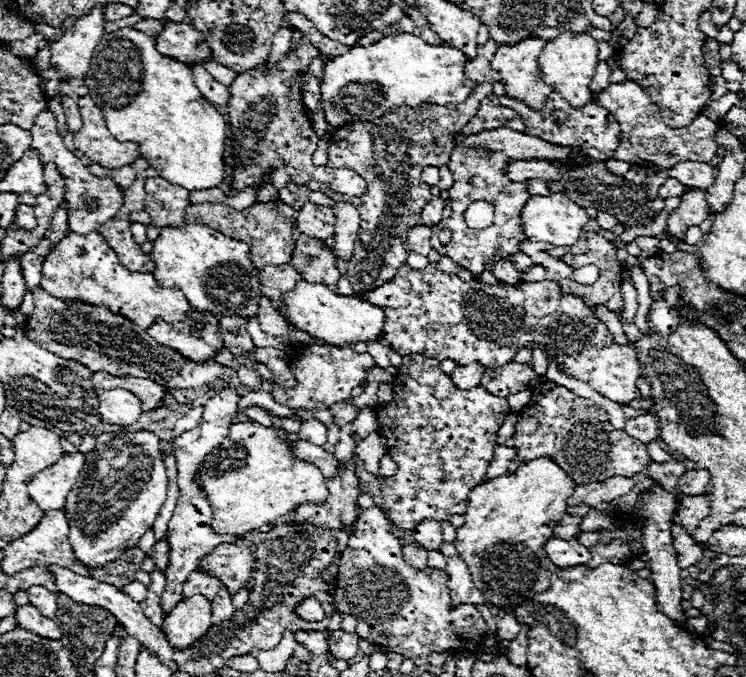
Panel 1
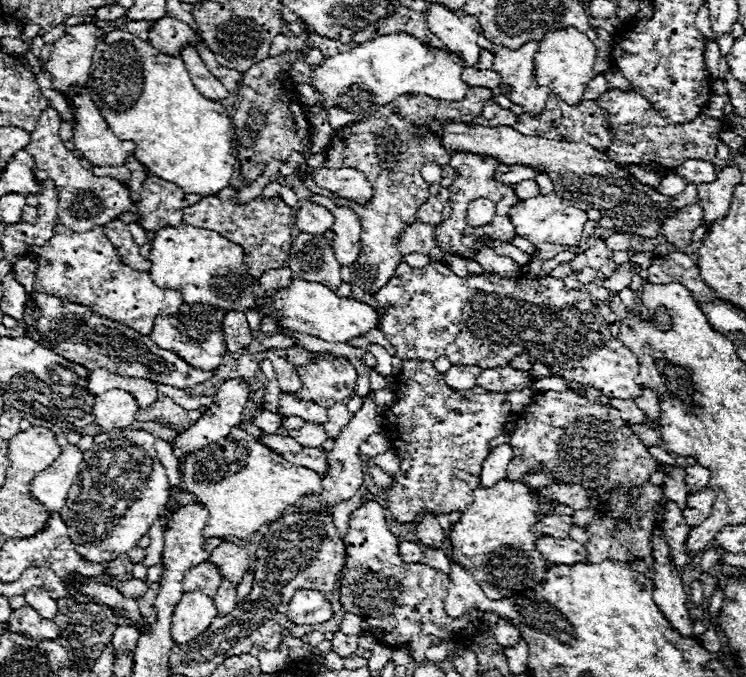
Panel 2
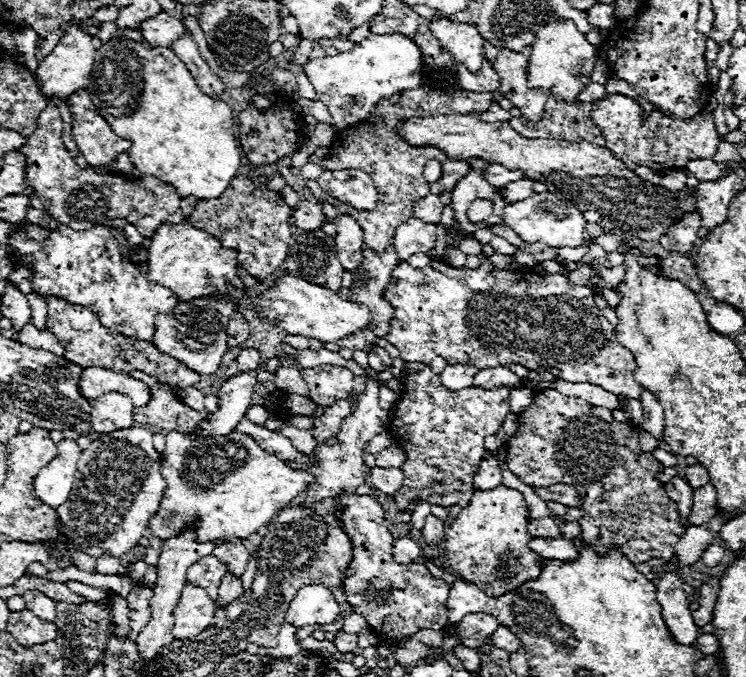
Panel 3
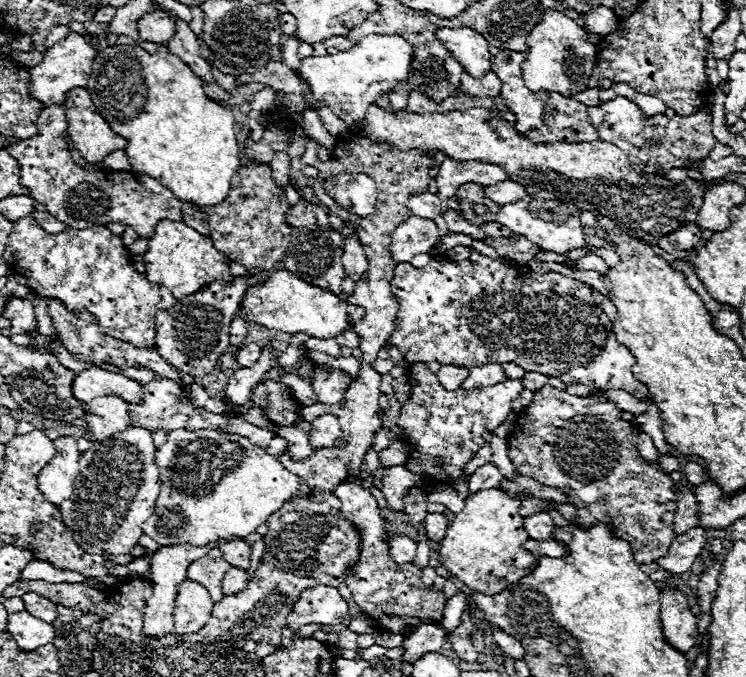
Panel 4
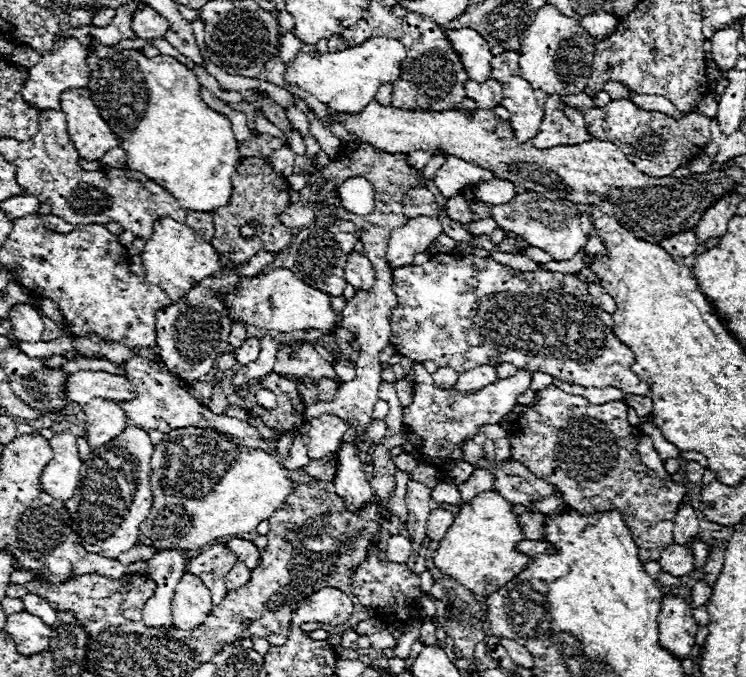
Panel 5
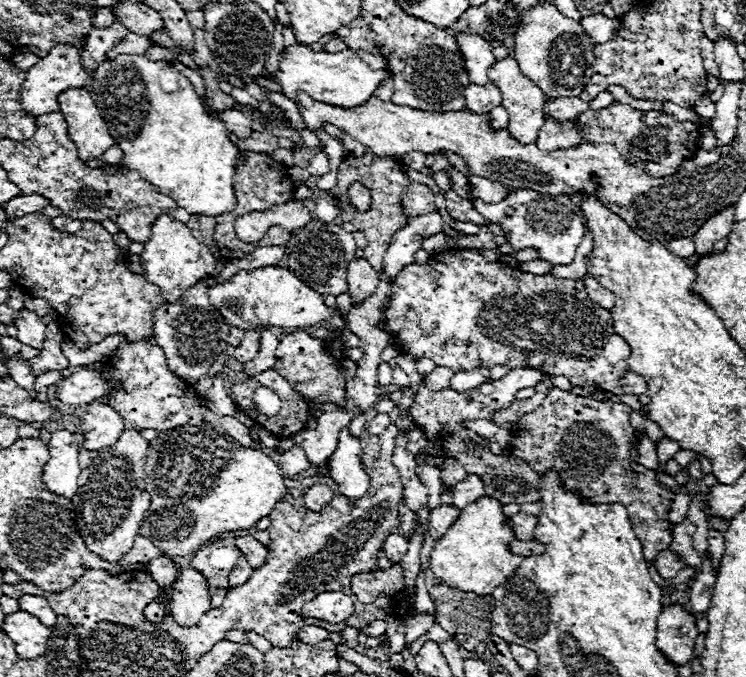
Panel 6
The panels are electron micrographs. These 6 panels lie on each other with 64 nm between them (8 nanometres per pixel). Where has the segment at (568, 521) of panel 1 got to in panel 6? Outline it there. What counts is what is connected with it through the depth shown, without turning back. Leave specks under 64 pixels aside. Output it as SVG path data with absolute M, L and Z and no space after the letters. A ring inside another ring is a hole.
M518 512L510 518L510 524L516 532L516 538L518 540L534 540L534 528L538 526L538 516L530 516L530 514L524 514L524 512Z

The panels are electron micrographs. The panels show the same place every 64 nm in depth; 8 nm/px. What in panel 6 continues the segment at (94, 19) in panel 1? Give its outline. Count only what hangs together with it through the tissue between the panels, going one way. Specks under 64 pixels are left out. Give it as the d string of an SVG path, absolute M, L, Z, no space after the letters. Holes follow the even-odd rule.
M58 44L48 52L48 56L40 58L40 62L28 70L28 76L20 90L20 102L24 108L28 108L28 112L34 112L34 116L58 112L58 94L68 88L84 88L88 84L88 78L88 70L80 64L80 48L72 44Z

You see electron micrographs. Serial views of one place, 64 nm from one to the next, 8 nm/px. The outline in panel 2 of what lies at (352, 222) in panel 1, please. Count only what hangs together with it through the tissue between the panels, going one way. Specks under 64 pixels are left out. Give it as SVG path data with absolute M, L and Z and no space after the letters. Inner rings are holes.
M336 206L332 232L336 234L332 240L332 250L336 260L342 266L350 266L358 258L360 232L362 232L356 212L352 212L352 208L346 208L346 206Z

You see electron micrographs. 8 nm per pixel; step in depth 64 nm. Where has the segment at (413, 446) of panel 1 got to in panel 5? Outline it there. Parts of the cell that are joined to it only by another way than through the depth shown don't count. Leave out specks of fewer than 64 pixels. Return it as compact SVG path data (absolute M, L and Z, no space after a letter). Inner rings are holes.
M414 364L414 400L410 406L404 408L402 424L422 442L416 458L420 462L432 464L442 472L446 472L450 464L462 462L462 442L470 436L476 436L480 432L480 426L498 424L514 408L516 398L530 388L530 380L532 372L520 370L516 376L498 380L496 384L488 384L476 392L440 390L436 388L432 374L422 364Z

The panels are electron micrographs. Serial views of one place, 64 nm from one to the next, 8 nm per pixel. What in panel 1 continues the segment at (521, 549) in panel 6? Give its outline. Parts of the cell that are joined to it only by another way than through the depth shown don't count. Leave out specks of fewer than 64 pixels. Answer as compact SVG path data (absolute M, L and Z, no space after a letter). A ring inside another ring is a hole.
M552 538L544 544L544 550L548 558L558 566L558 568L572 568L586 564L590 560L590 550L582 546L578 540L560 540Z

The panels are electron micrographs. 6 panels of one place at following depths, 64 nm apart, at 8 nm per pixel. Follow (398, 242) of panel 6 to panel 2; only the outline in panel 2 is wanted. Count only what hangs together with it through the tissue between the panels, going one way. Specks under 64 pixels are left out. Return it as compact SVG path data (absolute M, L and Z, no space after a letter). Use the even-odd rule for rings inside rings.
M410 224L404 234L400 236L400 252L406 256L410 252L420 252L428 254L434 248L434 226L430 224Z

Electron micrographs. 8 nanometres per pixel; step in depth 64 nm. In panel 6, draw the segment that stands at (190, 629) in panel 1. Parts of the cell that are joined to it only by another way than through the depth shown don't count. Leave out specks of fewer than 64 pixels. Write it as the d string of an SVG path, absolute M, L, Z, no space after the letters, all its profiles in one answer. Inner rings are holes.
M184 568L172 590L170 612L174 622L184 628L196 626L212 608L208 584L200 572L194 572L194 568Z

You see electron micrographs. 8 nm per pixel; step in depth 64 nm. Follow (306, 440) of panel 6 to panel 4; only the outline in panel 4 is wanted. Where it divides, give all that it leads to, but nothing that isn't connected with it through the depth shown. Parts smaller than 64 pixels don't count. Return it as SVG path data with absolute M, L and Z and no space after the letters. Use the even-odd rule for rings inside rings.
M324 414L312 422L312 430L308 432L308 438L310 444L318 450L318 448L332 448L334 442L340 438L340 434L342 428L338 418L334 414Z

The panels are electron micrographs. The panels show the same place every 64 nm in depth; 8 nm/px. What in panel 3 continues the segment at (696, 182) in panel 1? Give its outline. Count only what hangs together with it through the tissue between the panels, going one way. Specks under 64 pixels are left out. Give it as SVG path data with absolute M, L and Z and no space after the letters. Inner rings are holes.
M692 160L692 162L688 162L684 166L684 172L694 176L694 178L698 178L700 182L712 182L712 180L720 178L720 172L726 170L726 168L728 168L726 162L718 164L714 160L696 160L696 162Z

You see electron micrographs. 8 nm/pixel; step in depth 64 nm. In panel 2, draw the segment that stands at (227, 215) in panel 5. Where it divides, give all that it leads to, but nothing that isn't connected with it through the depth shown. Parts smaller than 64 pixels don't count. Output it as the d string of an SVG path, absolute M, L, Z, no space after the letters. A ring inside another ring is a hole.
M224 188L220 192L220 196L210 196L210 198L200 200L194 206L184 208L184 222L220 232L224 238L246 248L244 250L246 252L244 262L248 264L254 278L260 278L262 272L266 272L268 268L282 268L290 256L290 248L294 242L290 228L294 224L296 210L286 206L282 202L282 198L278 198L278 196L276 198L258 196L256 200L248 202L246 206L236 206L232 202L234 196L236 196L236 190Z

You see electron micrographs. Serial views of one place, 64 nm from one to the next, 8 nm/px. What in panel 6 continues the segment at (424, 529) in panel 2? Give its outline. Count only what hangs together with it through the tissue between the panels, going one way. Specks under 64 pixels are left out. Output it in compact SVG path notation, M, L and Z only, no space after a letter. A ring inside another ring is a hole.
M438 506L438 508L432 508L430 510L430 516L428 516L428 534L432 538L442 538L448 528L454 524L454 520L458 518L460 510L454 508L454 506Z

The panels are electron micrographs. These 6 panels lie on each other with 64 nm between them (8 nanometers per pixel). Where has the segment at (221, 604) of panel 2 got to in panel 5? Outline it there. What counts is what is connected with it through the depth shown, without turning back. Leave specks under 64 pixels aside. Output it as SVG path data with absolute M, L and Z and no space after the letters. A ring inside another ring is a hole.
M236 562L234 568L232 568L232 572L226 574L226 588L228 588L228 590L242 588L242 586L248 584L248 580L250 580L250 570L248 570L244 564Z

